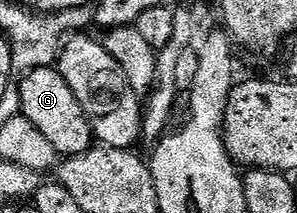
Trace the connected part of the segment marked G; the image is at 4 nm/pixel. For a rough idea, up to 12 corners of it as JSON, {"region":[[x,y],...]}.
{"region":[[57,68],[21,78],[21,116],[63,158],[95,144]]}

